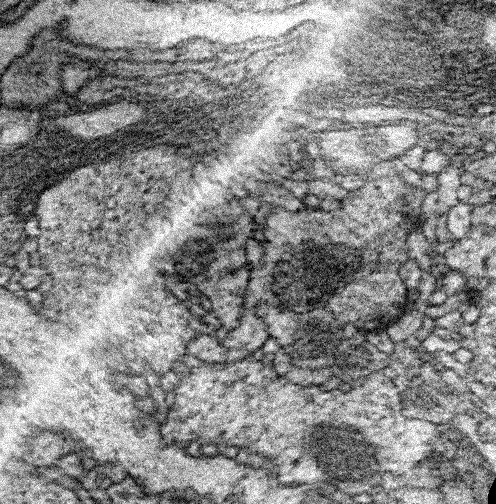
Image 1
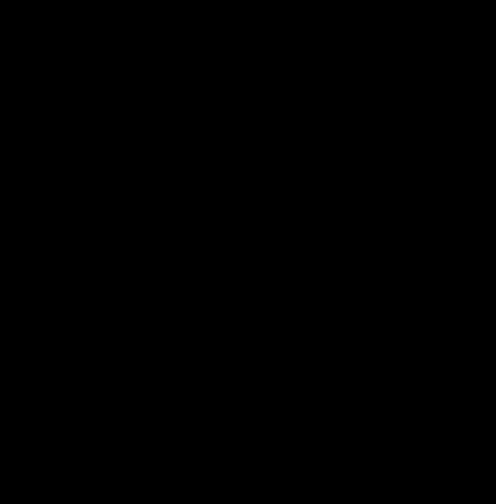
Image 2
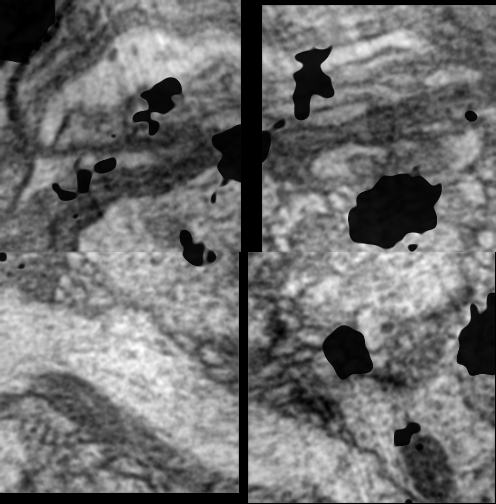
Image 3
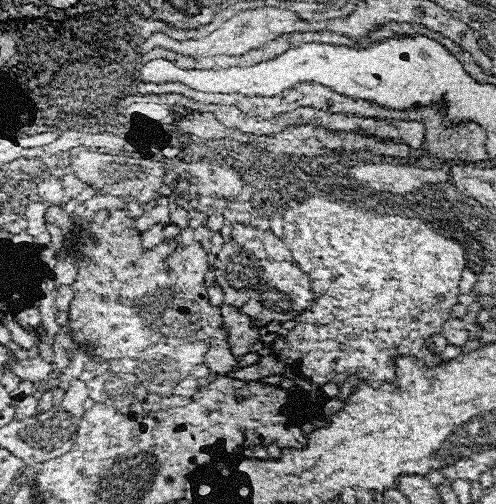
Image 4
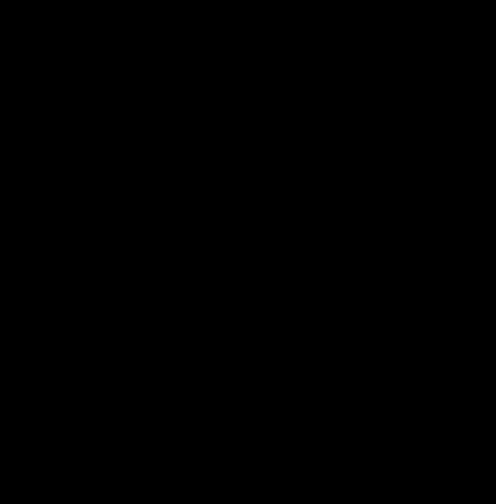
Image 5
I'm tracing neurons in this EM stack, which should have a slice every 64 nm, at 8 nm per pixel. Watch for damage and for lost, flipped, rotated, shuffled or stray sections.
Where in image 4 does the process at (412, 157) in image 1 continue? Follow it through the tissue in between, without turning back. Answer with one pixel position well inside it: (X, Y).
(72, 186)

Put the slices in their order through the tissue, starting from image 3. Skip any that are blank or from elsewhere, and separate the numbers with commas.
3, 4, 1

